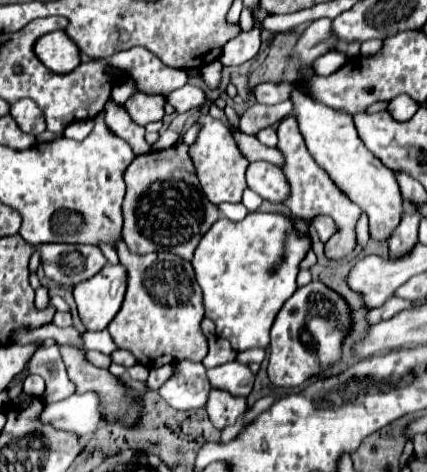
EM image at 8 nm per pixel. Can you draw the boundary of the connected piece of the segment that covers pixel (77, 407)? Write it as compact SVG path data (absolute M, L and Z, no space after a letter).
M85 393L85 395L71 395L63 401L45 405L39 415L39 421L51 423L55 429L71 431L81 437L91 437L103 419L99 413L97 395Z

